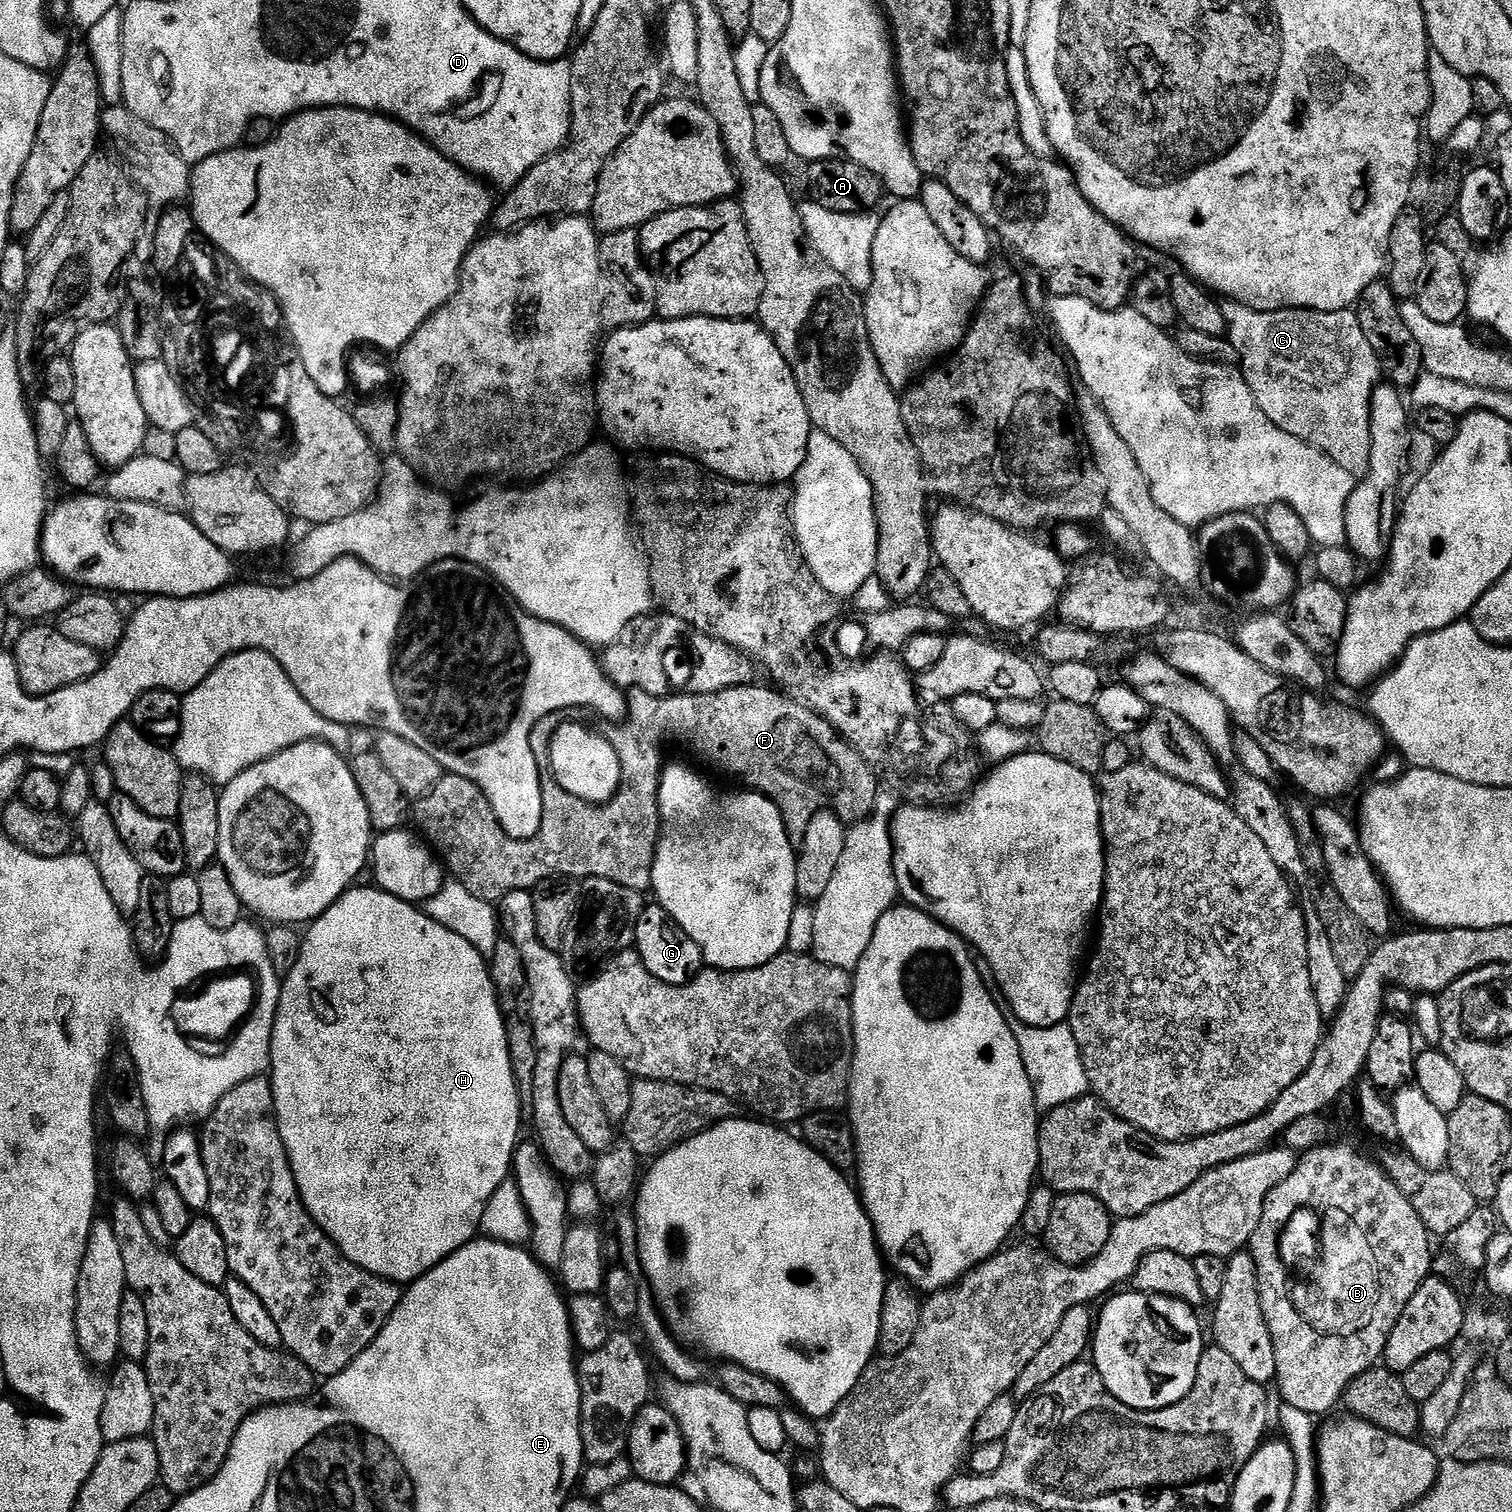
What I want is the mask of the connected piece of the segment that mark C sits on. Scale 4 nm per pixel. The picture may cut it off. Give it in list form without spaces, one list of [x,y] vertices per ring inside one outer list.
[[[1225,299],[1222,307],[1228,322],[1228,341],[1240,349],[1240,363],[1246,382],[1262,406],[1262,414],[1286,434],[1294,434],[1311,448],[1325,452],[1342,470],[1363,477],[1370,466],[1370,416],[1378,385],[1382,380],[1381,360],[1362,330],[1355,311],[1343,308],[1327,312],[1309,308],[1287,308],[1277,312],[1254,310],[1237,300]]]

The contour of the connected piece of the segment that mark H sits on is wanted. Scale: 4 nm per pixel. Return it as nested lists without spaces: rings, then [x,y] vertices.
[[[353,886],[344,892],[331,906],[321,914],[317,920],[311,921],[310,927],[303,933],[302,943],[300,945],[300,957],[298,966],[290,970],[290,974],[283,977],[280,985],[280,1001],[276,1007],[276,1021],[272,1031],[272,1055],[270,1057],[270,1079],[272,1081],[272,1093],[274,1094],[274,1106],[276,1107],[276,1121],[282,1134],[282,1142],[286,1146],[288,1161],[292,1167],[292,1173],[296,1179],[296,1185],[300,1191],[300,1196],[304,1200],[306,1210],[314,1218],[314,1222],[330,1239],[338,1246],[338,1250],[354,1266],[366,1270],[370,1274],[380,1276],[384,1280],[390,1280],[393,1284],[407,1286],[413,1280],[419,1280],[431,1270],[437,1268],[448,1256],[454,1255],[462,1246],[466,1246],[470,1241],[477,1239],[480,1232],[480,1223],[484,1217],[486,1206],[490,1198],[494,1198],[494,1190],[502,1186],[502,1182],[509,1179],[512,1172],[512,1161],[516,1155],[518,1141],[520,1136],[520,1097],[522,1091],[516,1084],[514,1070],[511,1064],[511,1047],[508,1045],[509,1025],[504,1025],[504,1012],[502,1000],[497,995],[495,982],[492,980],[492,969],[489,961],[466,938],[454,934],[454,930],[446,930],[434,918],[430,918],[423,907],[409,904],[407,900],[398,898],[394,894],[382,891],[381,888],[369,886],[369,888],[360,888]]]

